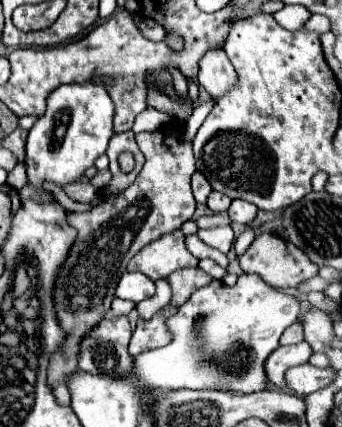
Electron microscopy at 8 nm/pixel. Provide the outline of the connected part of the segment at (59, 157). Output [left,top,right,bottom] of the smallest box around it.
[26,82,114,186]

